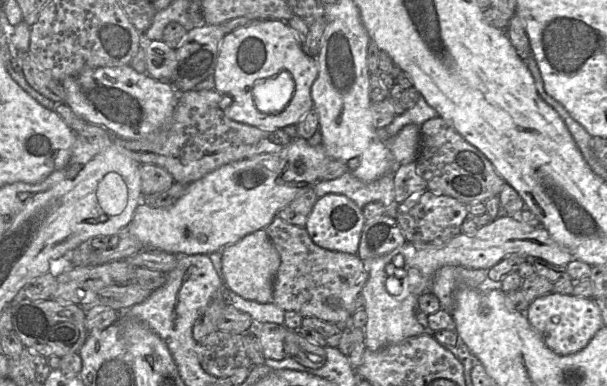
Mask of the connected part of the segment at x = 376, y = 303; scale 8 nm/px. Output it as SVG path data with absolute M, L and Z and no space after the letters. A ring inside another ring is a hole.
M503 215L474 234L461 232L443 246L416 246L414 243L406 242L386 255L362 260L368 272L368 279L361 290L365 300L364 310L367 313L364 327L366 349L376 351L426 332L416 318L417 303L419 297L431 289L432 278L439 268L453 265L489 270L512 254L521 254L530 259L541 258L555 265L567 265L574 259L571 252L554 241L544 227L530 227L521 222L518 215ZM397 255L403 257L404 267L409 272L400 280L401 292L391 295L386 288L386 279L390 275L385 269L389 263L393 264L392 261Z

